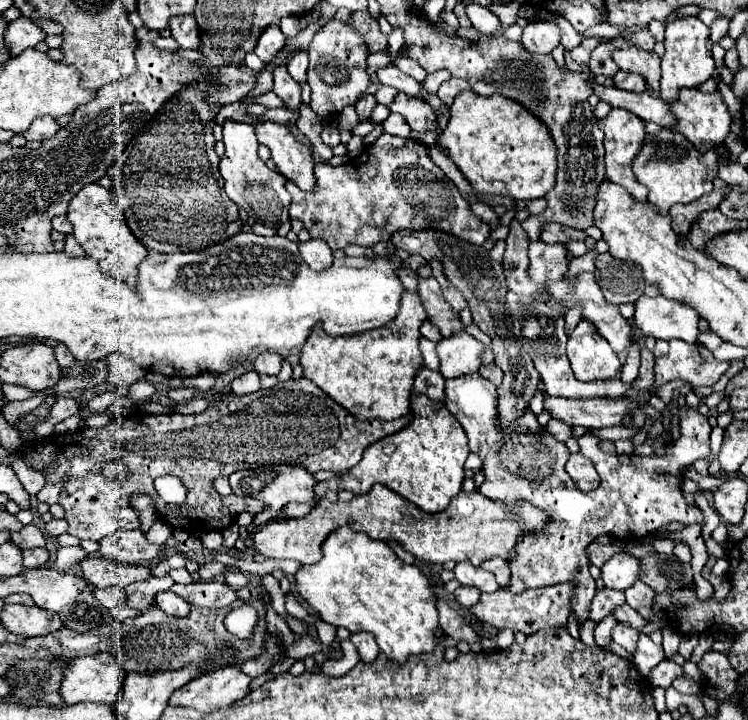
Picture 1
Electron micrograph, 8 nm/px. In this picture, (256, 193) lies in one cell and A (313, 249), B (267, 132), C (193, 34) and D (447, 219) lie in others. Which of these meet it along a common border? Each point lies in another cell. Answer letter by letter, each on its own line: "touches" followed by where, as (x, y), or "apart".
A: apart
B: touches (255, 134)
C: apart
D: touches (290, 198)

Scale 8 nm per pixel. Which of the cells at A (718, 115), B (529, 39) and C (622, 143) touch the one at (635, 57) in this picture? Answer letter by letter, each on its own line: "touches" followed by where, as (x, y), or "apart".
A: apart
B: apart
C: apart

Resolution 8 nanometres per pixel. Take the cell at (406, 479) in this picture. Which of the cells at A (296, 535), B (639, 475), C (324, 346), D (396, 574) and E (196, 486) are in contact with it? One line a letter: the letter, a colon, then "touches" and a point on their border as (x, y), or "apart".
A: touches (408, 500)
B: touches (459, 424)
C: touches (410, 402)
D: apart
E: touches (376, 442)

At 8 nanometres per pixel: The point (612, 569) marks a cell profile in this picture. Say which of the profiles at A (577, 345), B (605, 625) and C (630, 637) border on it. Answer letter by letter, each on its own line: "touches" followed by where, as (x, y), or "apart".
A: apart
B: apart
C: apart

